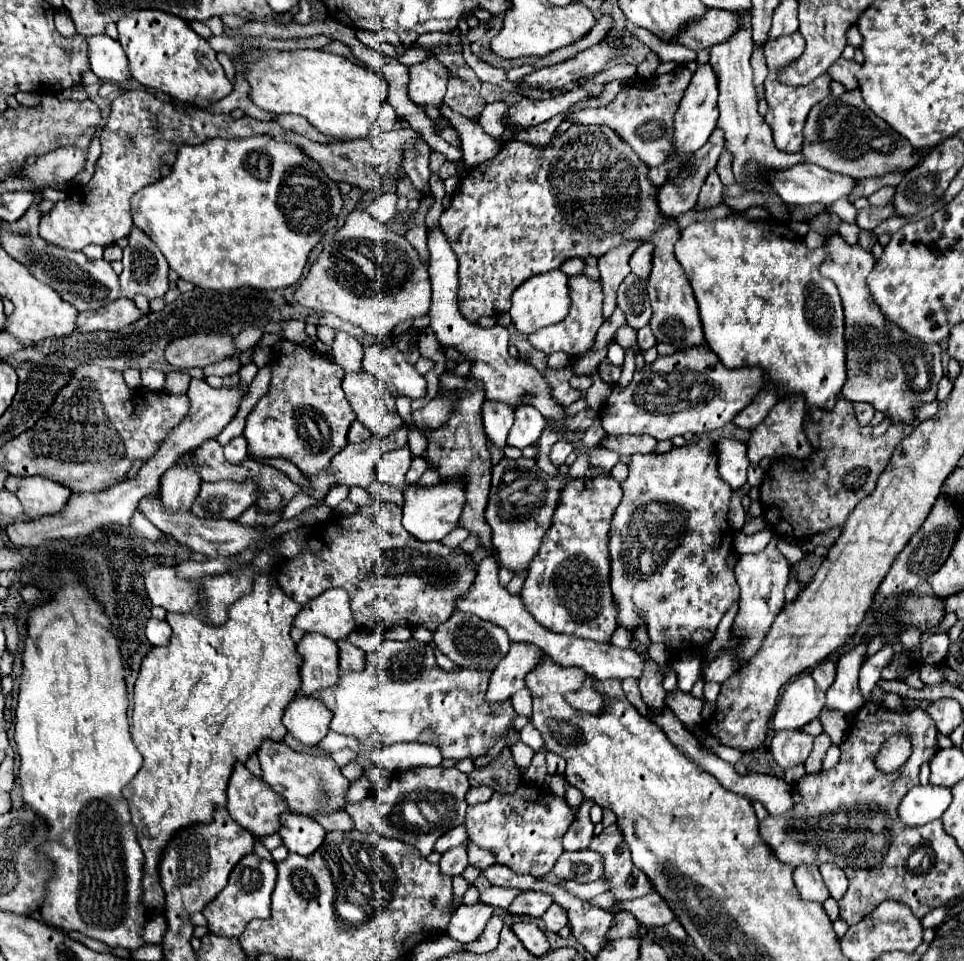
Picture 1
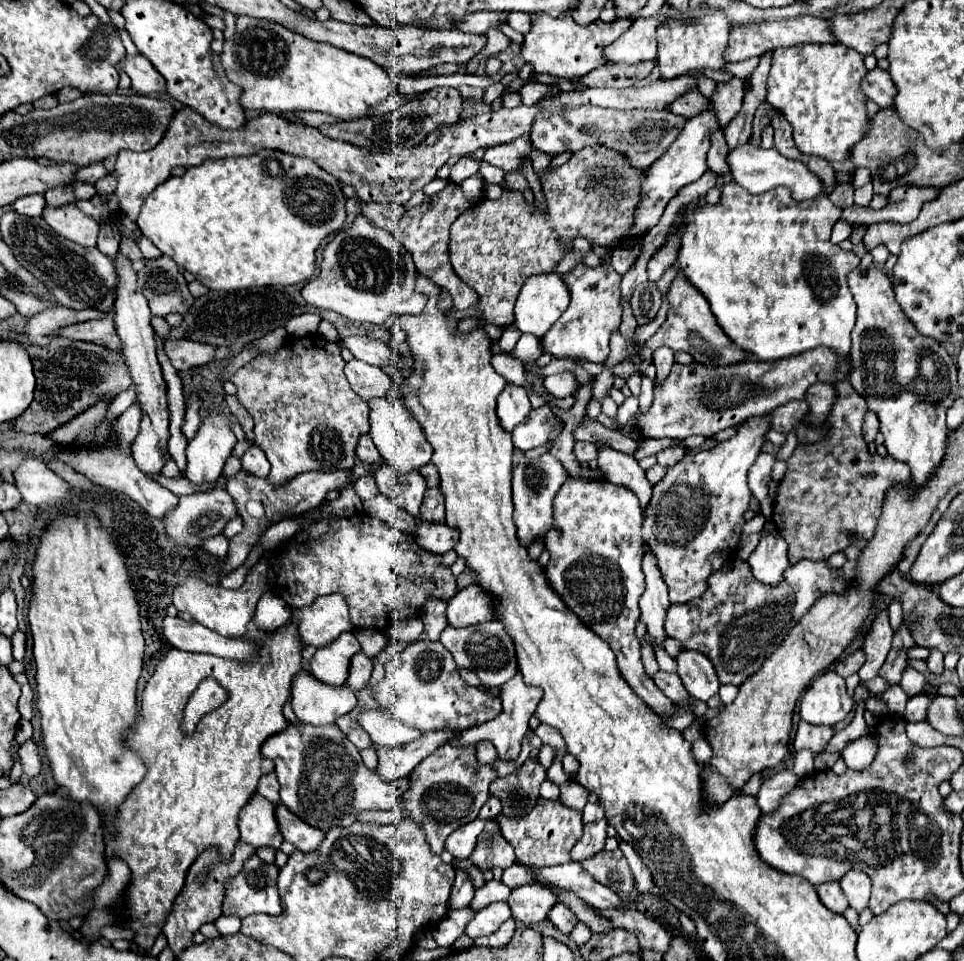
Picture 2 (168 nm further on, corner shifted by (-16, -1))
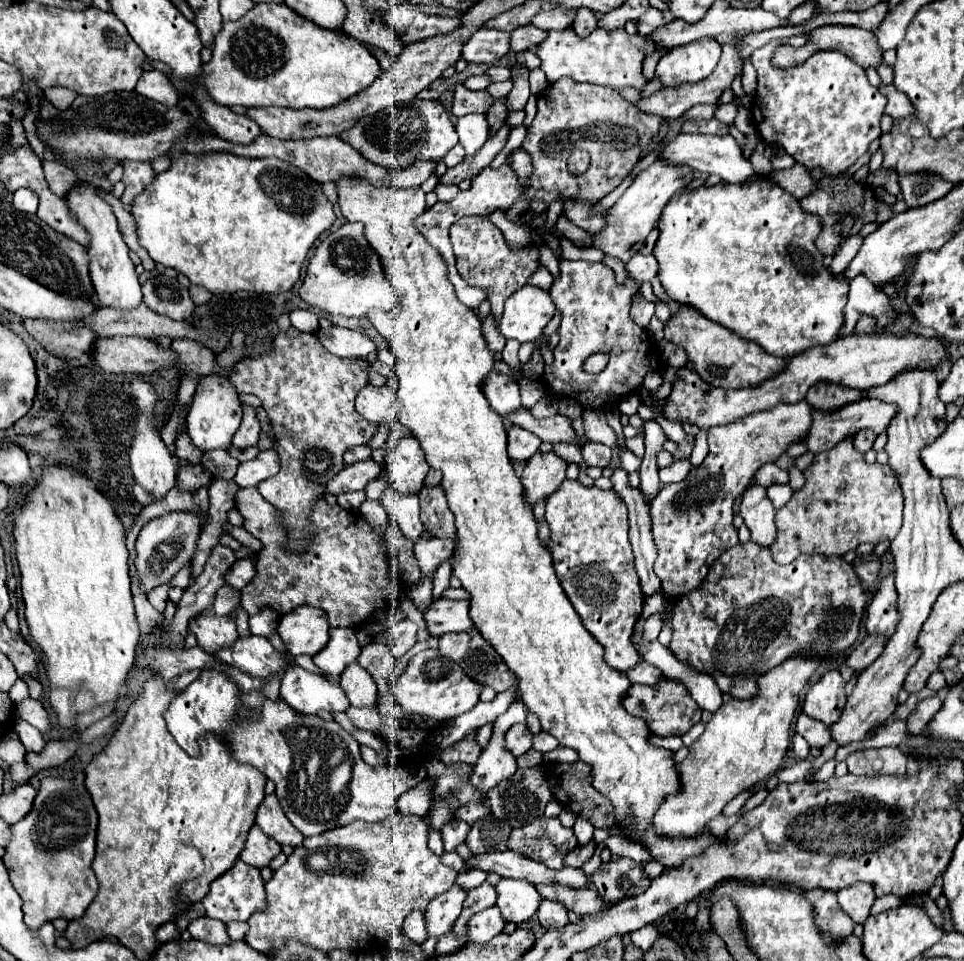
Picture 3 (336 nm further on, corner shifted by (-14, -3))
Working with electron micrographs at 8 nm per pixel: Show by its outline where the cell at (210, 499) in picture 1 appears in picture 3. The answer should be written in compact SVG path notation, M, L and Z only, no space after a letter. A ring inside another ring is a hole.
M188 511L166 513L162 517L148 521L142 527L142 531L136 539L134 567L136 567L136 579L140 583L140 591L144 595L148 595L154 587L166 585L182 569L184 561L192 561L196 541L200 537L200 529L202 529L202 523L198 521L198 517L194 513L188 513Z

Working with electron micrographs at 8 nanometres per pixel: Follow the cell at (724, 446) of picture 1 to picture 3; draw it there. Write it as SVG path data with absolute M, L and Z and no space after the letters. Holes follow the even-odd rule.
M768 463L764 465L756 475L756 485L764 485L764 487L770 487L770 485L788 485L788 473L784 469L780 469L778 465L774 463Z

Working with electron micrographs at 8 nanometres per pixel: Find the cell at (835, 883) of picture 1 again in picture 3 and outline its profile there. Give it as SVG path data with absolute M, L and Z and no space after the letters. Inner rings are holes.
M856 883L850 887L840 889L838 893L838 903L850 915L854 923L864 923L870 915L870 909L874 905L874 887L870 883Z

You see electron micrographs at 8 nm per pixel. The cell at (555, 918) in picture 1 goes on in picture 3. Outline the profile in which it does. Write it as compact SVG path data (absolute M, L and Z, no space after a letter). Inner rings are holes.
M542 901L538 909L538 921L544 929L562 929L568 925L568 911L558 901Z

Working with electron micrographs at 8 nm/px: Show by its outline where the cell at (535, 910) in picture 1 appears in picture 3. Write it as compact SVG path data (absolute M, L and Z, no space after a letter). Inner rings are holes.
M502 879L496 885L496 893L498 893L496 907L500 909L504 921L510 921L516 925L528 921L542 903L542 897L536 891L536 887L526 881Z

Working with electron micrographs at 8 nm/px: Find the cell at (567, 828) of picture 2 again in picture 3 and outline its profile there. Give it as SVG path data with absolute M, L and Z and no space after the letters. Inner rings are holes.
M540 817L526 827L514 829L508 837L508 849L522 853L550 869L562 869L564 857L576 847L572 829L562 827L560 819Z

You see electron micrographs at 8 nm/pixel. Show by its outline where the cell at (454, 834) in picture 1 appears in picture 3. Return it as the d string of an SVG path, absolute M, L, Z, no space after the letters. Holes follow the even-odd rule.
M450 821L450 825L446 825L446 829L442 829L444 849L454 851L456 845L464 843L468 831L470 831L470 825L466 821Z

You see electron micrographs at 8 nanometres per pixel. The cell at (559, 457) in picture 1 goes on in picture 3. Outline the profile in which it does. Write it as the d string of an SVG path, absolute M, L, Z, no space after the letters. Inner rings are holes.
M586 443L586 445L582 445L582 455L590 467L602 467L604 469L610 465L612 449L602 445L602 443Z

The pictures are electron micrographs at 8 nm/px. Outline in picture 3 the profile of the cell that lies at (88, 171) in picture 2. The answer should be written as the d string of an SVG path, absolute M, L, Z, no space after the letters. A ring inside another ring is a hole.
M46 159L42 163L44 163L44 175L48 181L48 187L58 197L64 197L68 193L68 189L78 183L78 175L72 169L68 169L64 163L46 161Z

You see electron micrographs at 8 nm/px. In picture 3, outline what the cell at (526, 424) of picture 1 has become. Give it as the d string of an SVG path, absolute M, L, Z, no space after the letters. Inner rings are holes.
M510 427L508 429L508 457L514 461L526 461L528 457L532 457L538 447L540 447L540 439L522 429L522 427Z

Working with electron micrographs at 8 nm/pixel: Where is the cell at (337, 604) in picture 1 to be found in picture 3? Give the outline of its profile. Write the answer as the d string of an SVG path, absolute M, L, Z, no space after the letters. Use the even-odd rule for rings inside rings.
M298 607L278 621L278 635L284 641L286 653L296 655L316 655L328 643L328 621L326 613L312 607Z

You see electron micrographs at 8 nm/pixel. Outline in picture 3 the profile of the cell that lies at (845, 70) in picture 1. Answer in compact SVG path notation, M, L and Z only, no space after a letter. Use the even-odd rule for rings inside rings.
M880 85L878 89L888 99L886 115L890 115L892 119L902 119L902 117L914 115L914 105L910 103L910 99L902 91L898 91L894 85Z

